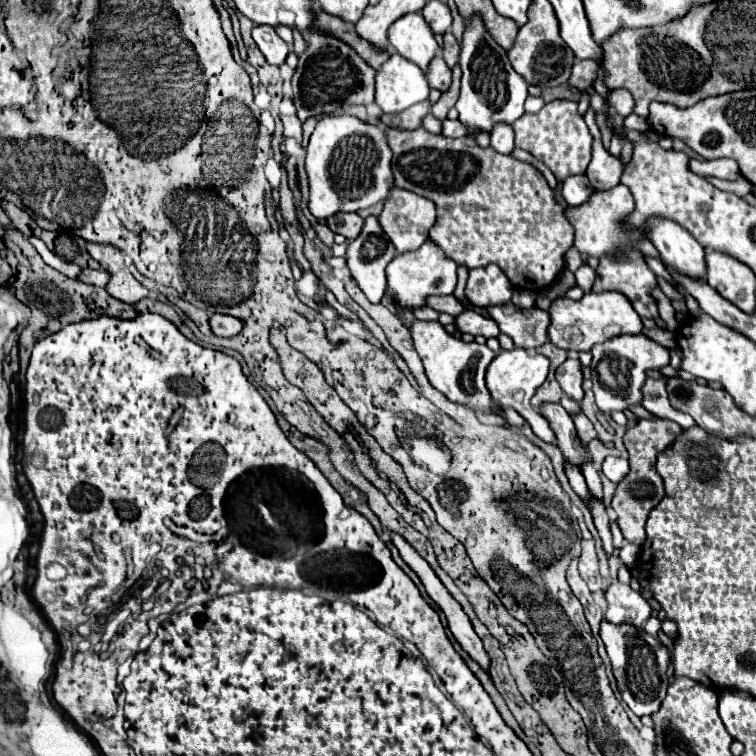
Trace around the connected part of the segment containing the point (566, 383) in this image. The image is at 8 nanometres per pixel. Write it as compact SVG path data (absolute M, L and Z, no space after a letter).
M567 359L559 369L557 369L557 381L561 389L575 401L583 399L583 373L581 373L581 361L579 359Z

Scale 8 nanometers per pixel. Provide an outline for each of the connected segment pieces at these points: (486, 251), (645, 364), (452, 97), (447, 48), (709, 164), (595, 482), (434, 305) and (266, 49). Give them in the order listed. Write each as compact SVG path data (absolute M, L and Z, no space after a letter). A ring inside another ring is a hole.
M423 127L415 129L415 131L399 131L399 129L387 129L387 139L389 139L389 147L393 151L393 175L395 175L395 185L399 189L407 189L407 191L413 191L425 199L431 199L435 203L435 209L437 209L437 223L431 227L429 231L429 239L441 247L441 251L453 259L457 265L465 265L467 269L477 269L477 267L485 267L489 263L495 263L503 269L503 273L507 275L507 279L511 281L511 285L515 289L527 289L527 291L543 291L545 287L549 287L557 277L559 273L563 271L565 267L565 261L563 261L563 255L565 251L573 245L573 225L569 223L569 219L565 217L565 209L555 201L555 193L553 189L549 187L547 179L543 177L543 173L539 173L539 169L535 169L531 163L525 163L525 161L519 161L515 159L513 155L499 155L495 149L483 149L477 145L475 139L471 137L459 137L459 139L445 139L443 135L433 135L429 131L425 131ZM421 149L421 157L403 157L403 155L411 155L413 151L419 151Z
M643 333L619 335L615 339L609 339L607 343L601 343L599 347L593 347L591 353L593 353L593 361L591 361L593 379L591 381L593 381L595 401L597 401L597 407L607 415L611 411L625 411L629 405L639 403L641 387L647 379L647 371L649 369L659 371L663 365L669 363L669 349L651 341Z
M459 64L452 69L451 89L448 89L441 99L432 106L431 112L439 121L447 118L449 111L455 106L460 93L461 69Z
M451 31L445 33L445 43L443 43L443 51L441 51L447 67L453 67L457 61L459 61L459 43L457 39L453 37Z
M691 159L691 171L701 177L719 177L729 181L735 181L739 177L739 167L731 159L715 159L715 161Z
M587 463L587 465L583 465L583 477L585 477L585 481L587 481L587 487L589 487L589 491L599 499L599 501L603 501L603 487L601 487L601 477L599 477L599 473L597 473L597 469L593 467L593 463Z
M449 295L449 297L431 297L431 299L427 299L427 305L431 309L439 311L439 313L449 313L453 317L457 317L463 311L463 305L453 295Z
M271 25L253 27L253 39L255 39L259 51L263 53L263 57L267 59L267 63L271 63L271 65L285 63L285 59L289 55L289 45L275 33L275 29Z

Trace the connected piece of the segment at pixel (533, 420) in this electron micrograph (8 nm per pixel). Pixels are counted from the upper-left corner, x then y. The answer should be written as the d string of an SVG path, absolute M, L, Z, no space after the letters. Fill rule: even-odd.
M511 349L511 351L501 351L493 361L491 365L487 367L487 389L493 397L493 401L497 401L499 405L503 407L511 407L515 409L533 429L533 433L547 441L547 443L553 443L555 441L555 433L551 431L547 419L543 415L539 415L531 405L529 405L529 399L535 395L537 387L541 387L541 383L547 379L547 373L549 373L549 359L545 355L539 355L539 353L531 353L531 351L525 351L525 349Z

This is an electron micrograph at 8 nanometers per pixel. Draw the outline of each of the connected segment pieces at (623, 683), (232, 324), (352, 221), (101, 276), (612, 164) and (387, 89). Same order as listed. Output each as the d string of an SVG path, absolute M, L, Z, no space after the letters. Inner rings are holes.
M601 623L601 639L605 643L607 655L613 665L613 675L617 679L619 693L627 707L637 715L651 715L657 713L665 691L669 685L667 677L667 665L669 665L669 651L667 647L659 645L655 637L643 631L635 631L635 627L615 627L613 623Z
M219 313L209 317L209 325L211 325L213 335L217 335L217 337L233 337L243 327L243 323L239 319L229 317L229 315L219 315Z
M339 213L339 215L329 217L325 223L333 233L341 233L349 241L357 239L357 235L361 233L361 227L363 227L363 219L357 213Z
M81 269L77 279L83 283L89 283L89 285L97 285L97 287L107 285L107 273L103 273L101 269Z
M591 109L585 115L585 123L589 127L589 133L593 135L593 145L591 145L593 159L587 167L587 177L595 191L607 191L607 189L619 185L619 177L623 173L623 163L619 157L611 157L609 151L601 145L599 129L595 125L595 115Z
M391 51L375 77L375 103L385 113L399 113L427 97L429 85L423 71L415 63Z

